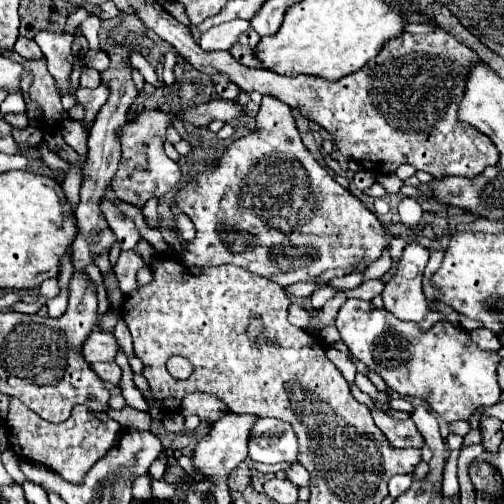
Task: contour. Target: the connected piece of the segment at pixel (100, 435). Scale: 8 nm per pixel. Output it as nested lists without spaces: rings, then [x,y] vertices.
[[[10,396],[10,408],[6,416],[6,426],[10,430],[10,448],[14,454],[22,460],[30,460],[36,464],[42,464],[56,474],[60,474],[64,480],[72,484],[82,484],[86,472],[108,454],[108,450],[114,446],[118,434],[122,432],[122,426],[112,420],[108,414],[92,412],[90,408],[78,404],[72,410],[72,416],[60,424],[48,422],[40,418],[34,410],[24,406],[16,396]]]

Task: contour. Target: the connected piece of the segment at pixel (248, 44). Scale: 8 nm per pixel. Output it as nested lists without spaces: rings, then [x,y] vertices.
[[[254,30],[250,34],[244,34],[242,40],[236,42],[234,50],[230,50],[234,54],[234,58],[238,58],[240,62],[244,62],[246,66],[254,66],[254,68],[262,68],[258,58],[256,58],[256,46],[258,46],[260,38],[258,34],[254,34]]]

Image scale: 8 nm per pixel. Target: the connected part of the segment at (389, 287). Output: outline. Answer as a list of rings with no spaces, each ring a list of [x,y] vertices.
[[[408,244],[404,248],[404,254],[400,258],[400,266],[396,270],[396,274],[390,278],[390,282],[386,284],[384,292],[382,292],[382,298],[384,298],[384,308],[400,318],[400,320],[410,320],[410,322],[416,322],[420,326],[420,330],[430,330],[436,322],[438,322],[438,314],[430,308],[430,302],[426,300],[424,292],[422,292],[422,272],[424,272],[424,266],[428,262],[428,256],[430,256],[430,250],[420,246],[420,244]]]

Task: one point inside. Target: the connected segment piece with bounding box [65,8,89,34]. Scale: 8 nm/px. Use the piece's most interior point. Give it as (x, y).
(76, 18)

